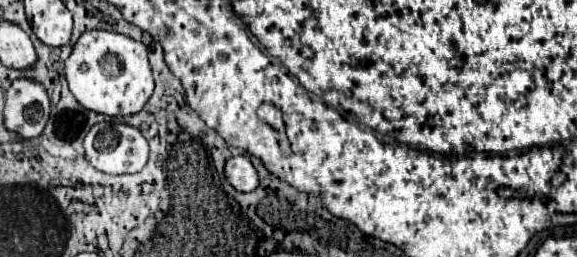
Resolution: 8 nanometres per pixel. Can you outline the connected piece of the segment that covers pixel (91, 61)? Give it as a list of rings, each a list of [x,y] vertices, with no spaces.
[[[85,31],[65,61],[65,77],[79,105],[109,117],[129,117],[139,113],[153,93],[147,47],[113,31]]]

